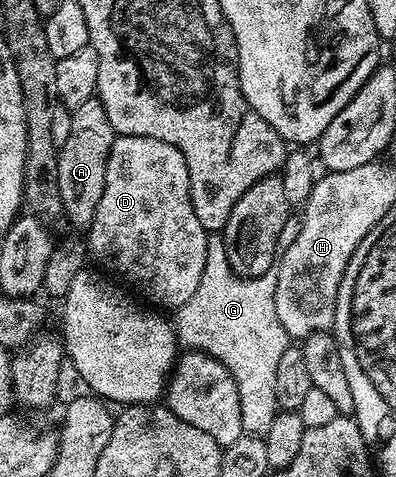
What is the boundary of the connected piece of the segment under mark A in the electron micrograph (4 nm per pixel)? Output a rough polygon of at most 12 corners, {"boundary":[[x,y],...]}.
{"boundary":[[99,98],[71,109],[58,148],[64,220],[94,222],[117,134]]}

